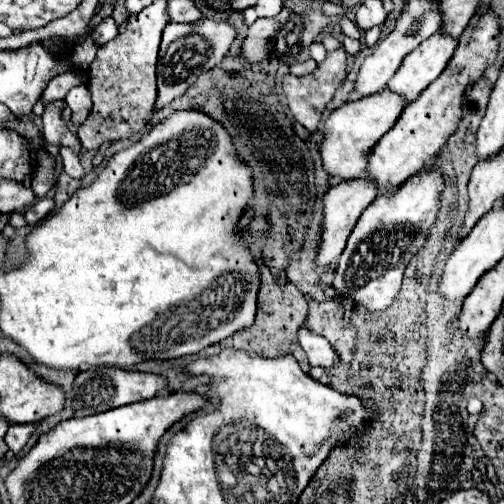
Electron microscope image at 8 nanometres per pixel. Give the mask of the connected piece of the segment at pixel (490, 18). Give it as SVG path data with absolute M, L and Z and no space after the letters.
M486 12L482 16L474 16L470 24L470 30L462 36L446 70L414 102L410 102L402 110L392 130L388 130L368 154L366 180L376 186L378 196L396 192L396 188L404 184L404 180L416 176L416 172L434 164L440 148L446 144L448 136L458 126L458 120L462 116L462 96L466 88L476 78L480 78L486 66L494 62L498 50L498 16Z

